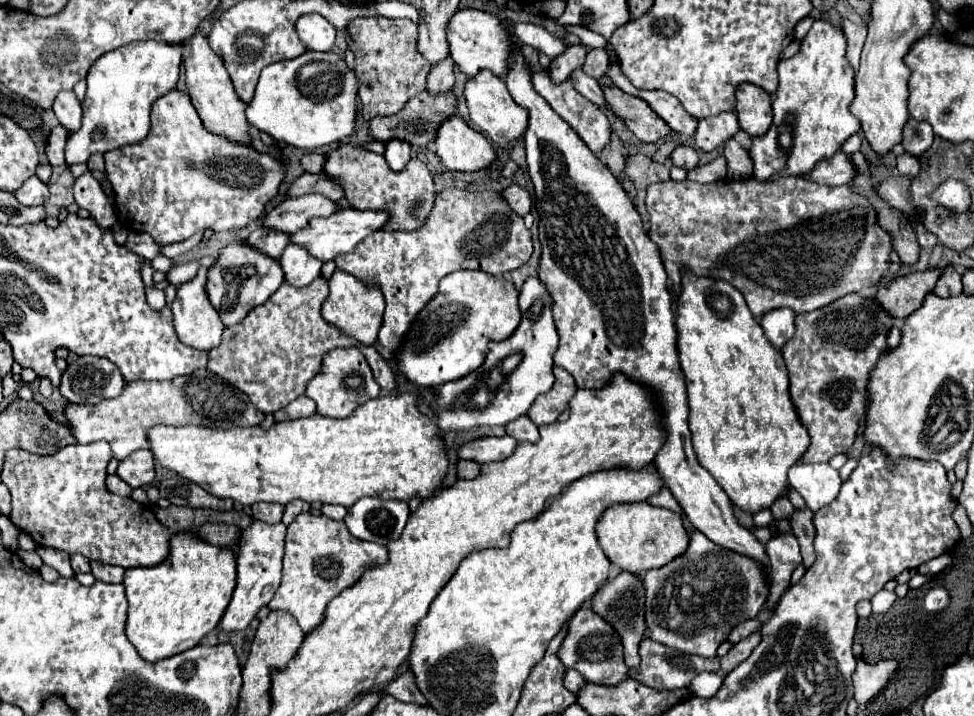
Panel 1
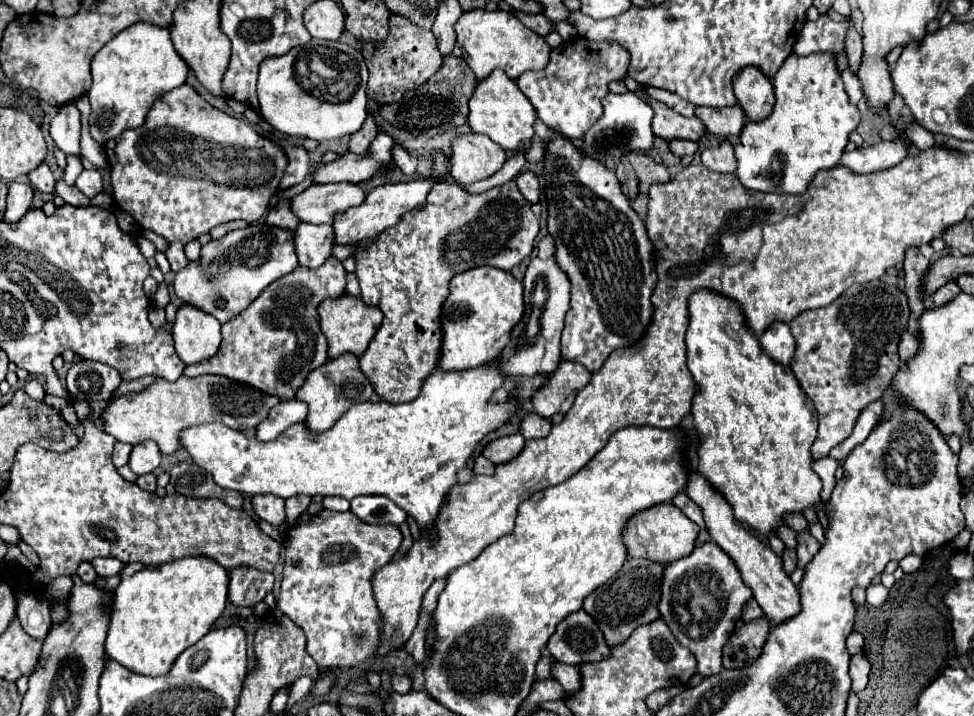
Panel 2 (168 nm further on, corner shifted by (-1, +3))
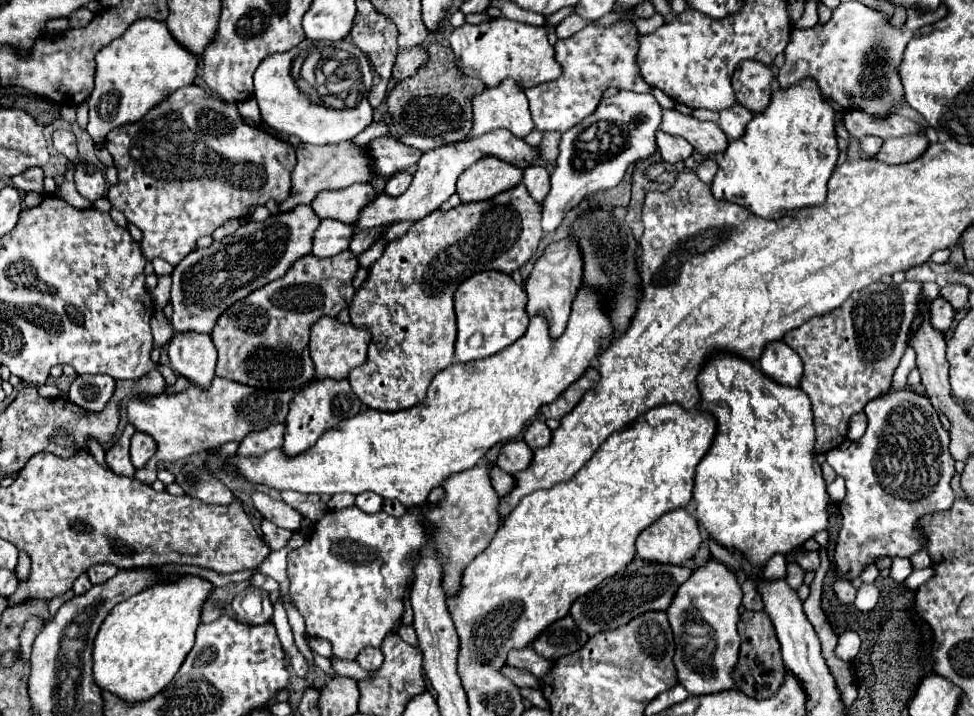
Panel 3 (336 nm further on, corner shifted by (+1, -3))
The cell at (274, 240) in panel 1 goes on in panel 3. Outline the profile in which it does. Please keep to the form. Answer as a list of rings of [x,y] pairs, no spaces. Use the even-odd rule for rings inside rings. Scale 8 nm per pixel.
[[[342,141],[336,145],[324,145],[324,147],[316,147],[316,145],[306,145],[300,143],[296,149],[296,157],[298,163],[292,171],[292,191],[288,195],[288,199],[284,199],[278,207],[280,213],[288,213],[298,205],[306,205],[310,203],[318,191],[324,189],[342,189],[354,183],[366,183],[370,181],[370,159],[366,159],[368,155],[364,153],[366,149],[362,147],[354,147],[350,141]]]

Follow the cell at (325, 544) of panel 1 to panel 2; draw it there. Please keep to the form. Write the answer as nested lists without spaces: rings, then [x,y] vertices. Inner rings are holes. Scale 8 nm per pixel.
[[[322,509],[314,519],[306,525],[296,525],[288,533],[290,545],[286,549],[284,559],[284,579],[282,591],[278,599],[278,609],[290,617],[298,627],[302,627],[306,635],[306,651],[318,663],[320,669],[338,667],[352,669],[364,661],[374,659],[376,649],[380,645],[382,631],[382,613],[376,607],[374,591],[372,591],[372,575],[392,561],[400,543],[402,531],[398,525],[370,525],[360,519],[352,511],[328,511]]]

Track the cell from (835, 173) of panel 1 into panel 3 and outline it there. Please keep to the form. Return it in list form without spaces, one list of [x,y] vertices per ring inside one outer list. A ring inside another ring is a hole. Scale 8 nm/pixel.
[[[906,135],[906,137],[894,137],[886,139],[878,155],[874,155],[876,161],[882,161],[886,165],[898,165],[898,163],[910,163],[918,159],[928,147],[926,135]]]

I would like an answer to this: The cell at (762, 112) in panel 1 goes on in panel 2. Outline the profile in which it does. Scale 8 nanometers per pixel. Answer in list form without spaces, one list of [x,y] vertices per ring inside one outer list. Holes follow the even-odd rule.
[[[744,67],[734,75],[734,95],[750,121],[766,119],[774,107],[772,81],[758,67]]]

